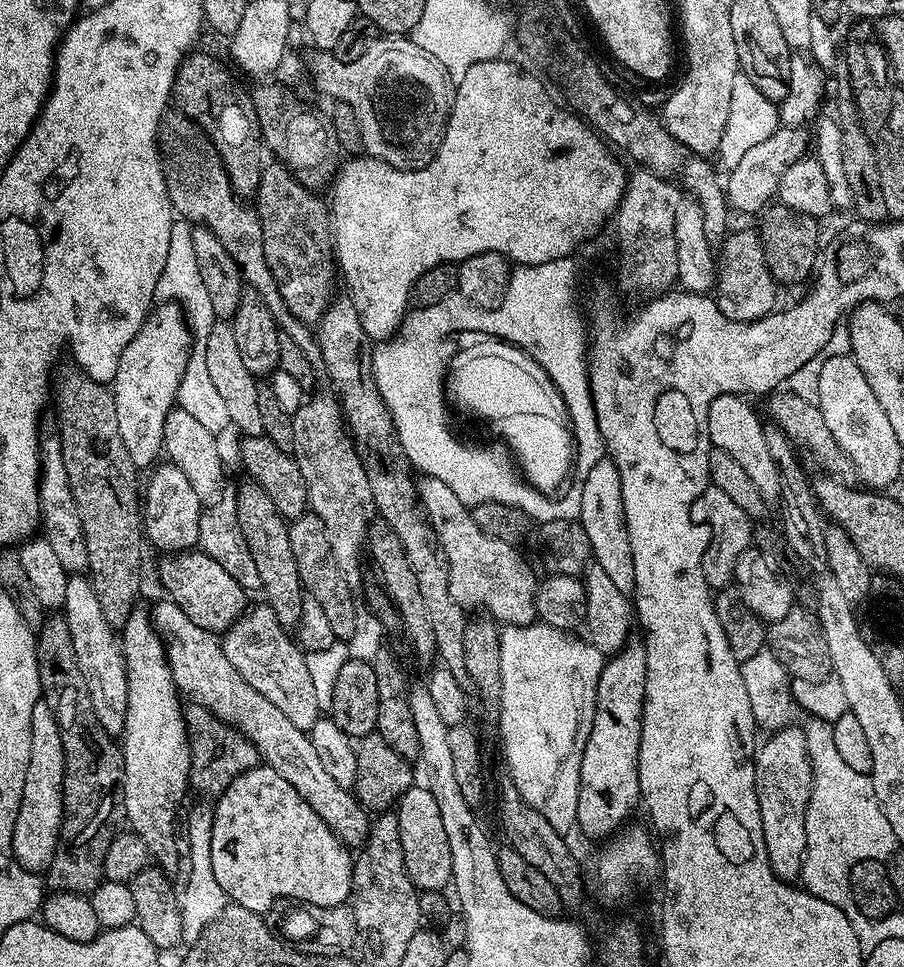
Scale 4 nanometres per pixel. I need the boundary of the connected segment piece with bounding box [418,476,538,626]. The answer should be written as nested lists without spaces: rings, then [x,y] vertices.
[[[424,476],[418,484],[420,506],[428,523],[431,524],[440,540],[442,550],[448,559],[450,570],[450,594],[454,594],[454,602],[458,602],[465,610],[483,610],[501,626],[526,626],[537,619],[536,592],[538,577],[528,569],[528,564],[519,556],[517,549],[506,542],[498,542],[498,538],[490,538],[490,534],[482,534],[472,517],[469,505],[463,504],[446,486],[446,482],[438,482],[438,478]]]

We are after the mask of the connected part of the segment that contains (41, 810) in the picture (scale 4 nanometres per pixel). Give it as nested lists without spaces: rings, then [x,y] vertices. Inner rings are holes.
[[[40,750],[38,754],[30,754],[30,766],[26,766],[26,786],[22,786],[22,806],[18,810],[18,818],[14,824],[12,852],[16,860],[28,871],[43,873],[56,853],[56,843],[60,840],[60,827],[64,821],[64,751],[56,750],[54,754],[48,750]]]

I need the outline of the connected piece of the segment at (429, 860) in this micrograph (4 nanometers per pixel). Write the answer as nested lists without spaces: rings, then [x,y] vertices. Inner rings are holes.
[[[419,786],[407,788],[400,795],[394,811],[398,818],[398,832],[402,842],[402,858],[406,862],[406,875],[412,880],[413,886],[421,893],[447,889],[452,883],[450,838],[446,838],[446,829],[442,827],[442,813],[438,810],[438,802],[434,799],[434,794]]]

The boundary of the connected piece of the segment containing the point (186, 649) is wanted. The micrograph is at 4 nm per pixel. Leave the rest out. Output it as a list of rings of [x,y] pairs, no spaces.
[[[161,598],[156,604],[156,609],[154,607],[151,609],[150,615],[152,623],[156,625],[156,631],[160,634],[160,639],[164,641],[164,652],[168,655],[168,669],[172,672],[177,693],[185,697],[188,695],[187,699],[191,703],[201,704],[219,720],[226,722],[231,728],[238,729],[256,747],[261,761],[278,774],[282,774],[282,778],[286,778],[286,782],[290,782],[290,786],[294,786],[294,790],[302,794],[310,810],[314,810],[314,814],[318,814],[322,822],[330,826],[332,833],[342,843],[346,846],[363,845],[367,841],[370,829],[369,813],[349,789],[338,786],[338,782],[334,782],[334,777],[322,767],[322,762],[314,750],[311,735],[298,730],[298,726],[294,726],[294,722],[286,719],[282,710],[278,710],[278,706],[270,702],[270,698],[262,698],[262,694],[258,694],[258,690],[254,690],[254,686],[250,686],[250,682],[246,682],[246,678],[242,678],[242,674],[238,674],[238,670],[230,666],[230,661],[226,659],[224,653],[223,643],[213,633],[202,630],[202,626],[196,625],[195,622],[190,622],[190,618],[186,618],[186,614],[182,614],[182,610],[178,610],[178,606],[172,600]]]

